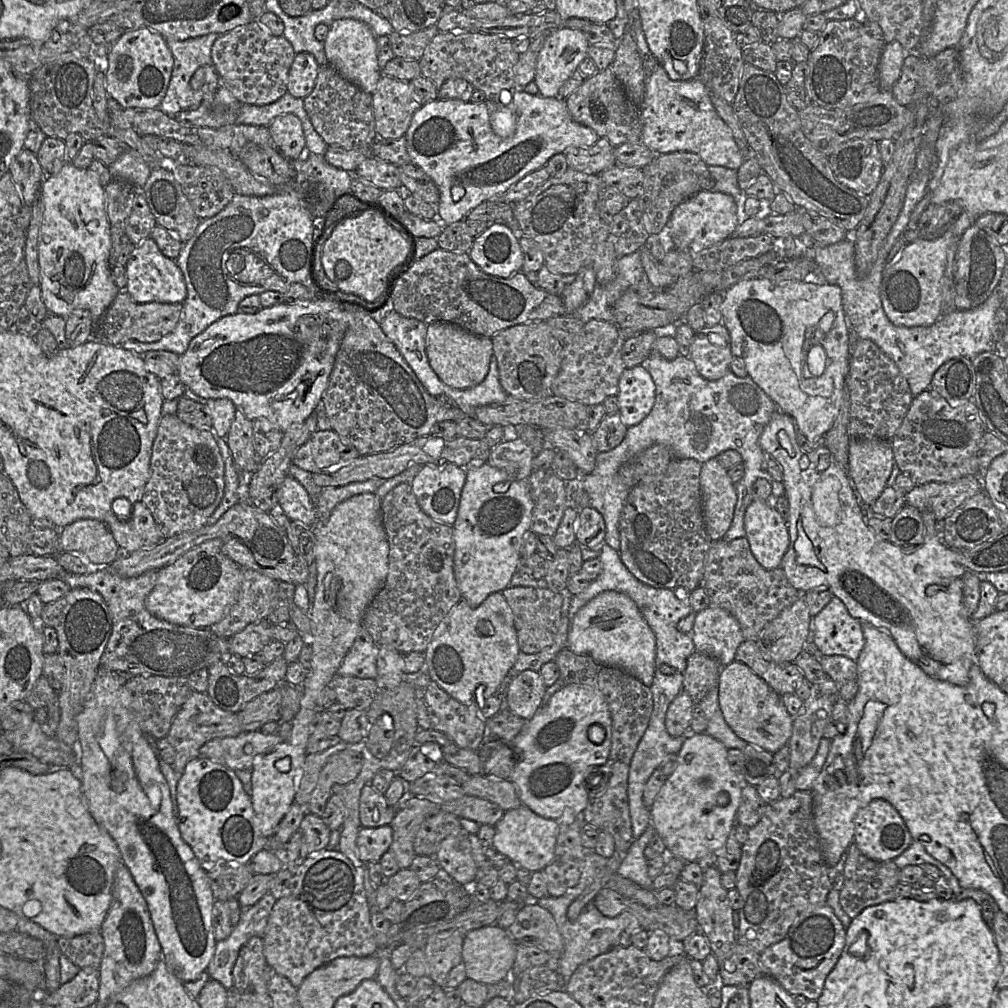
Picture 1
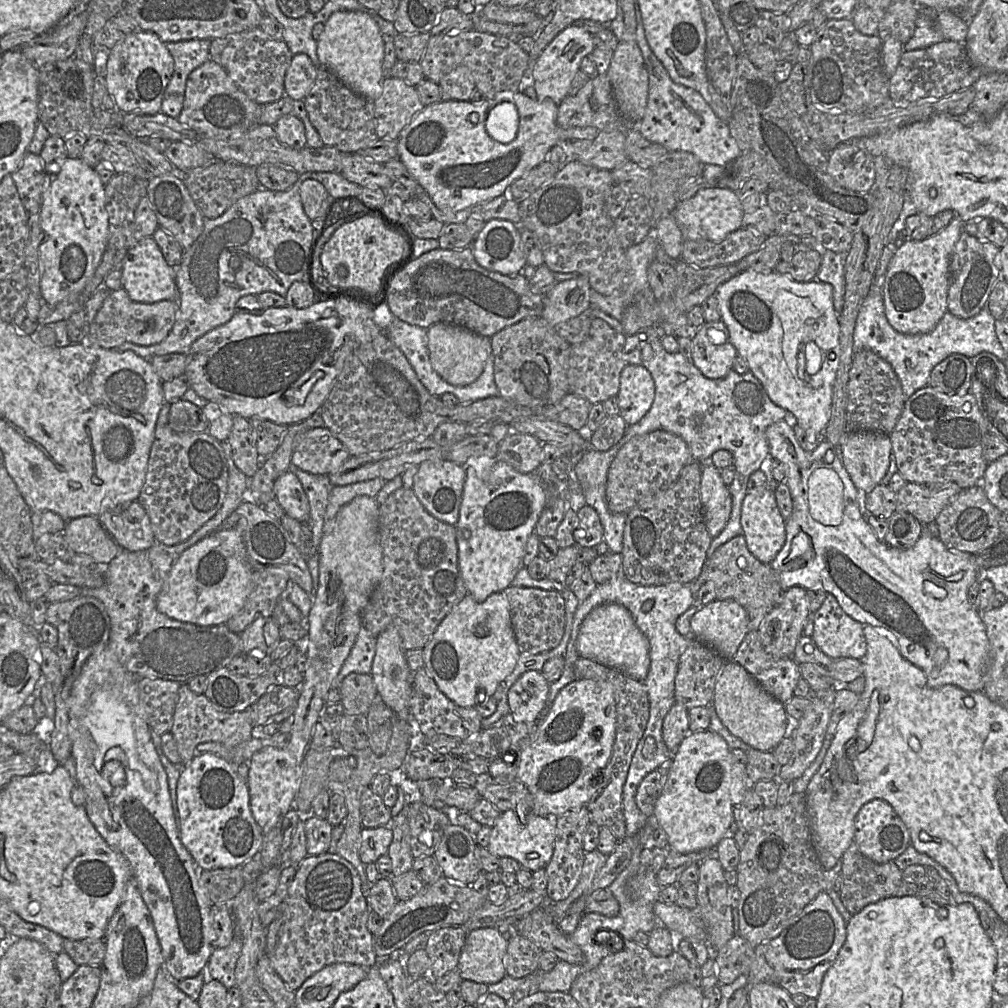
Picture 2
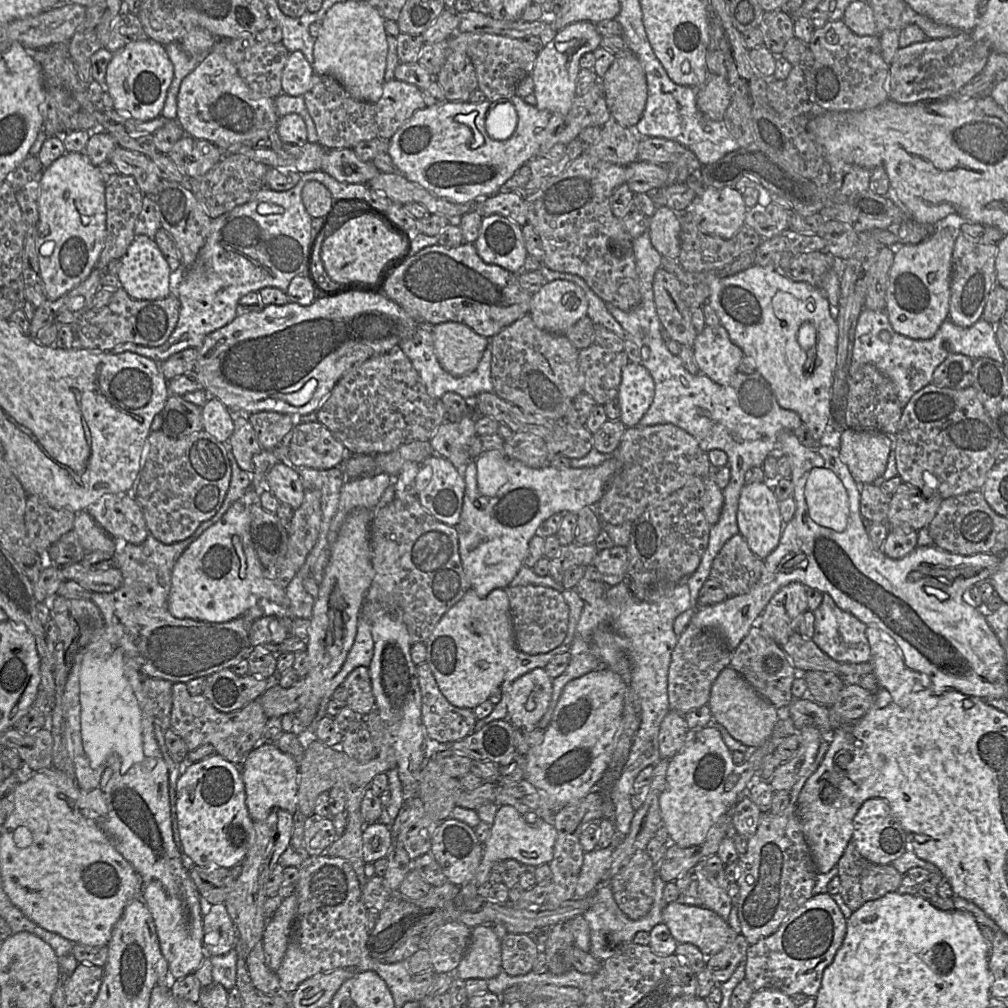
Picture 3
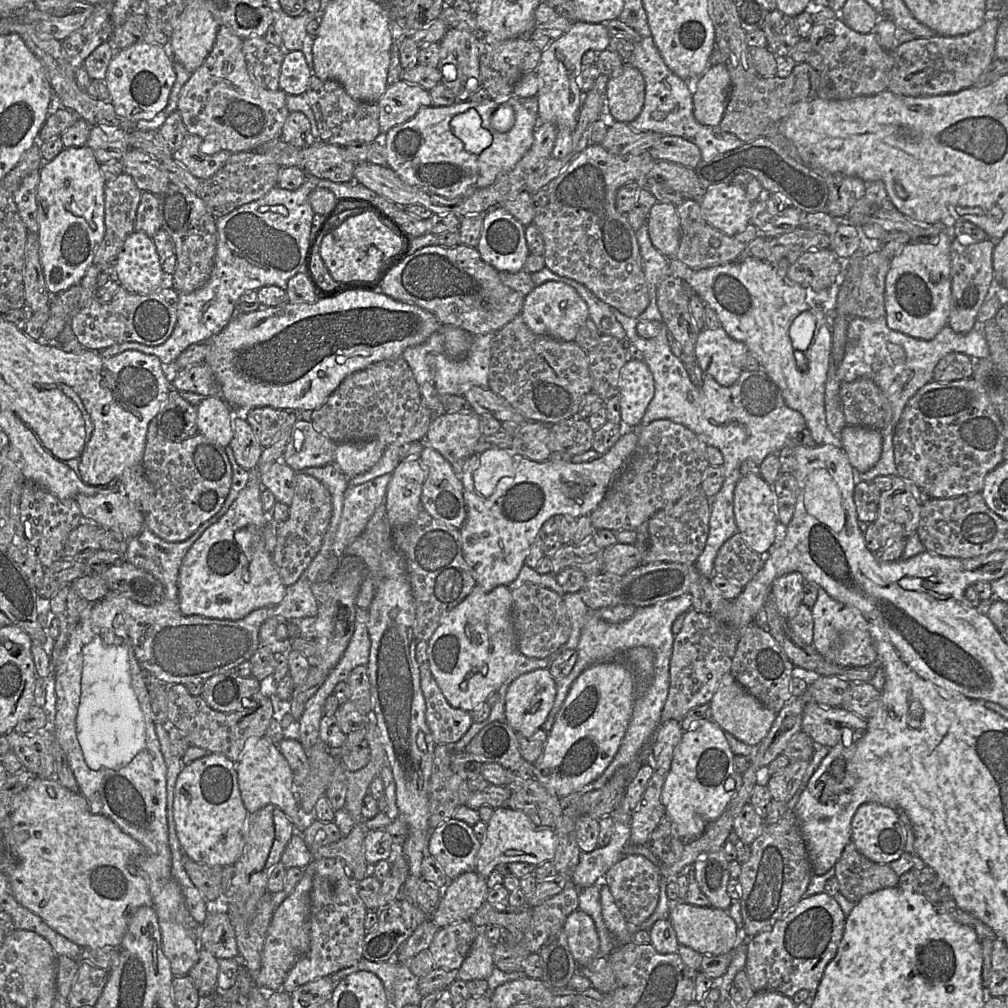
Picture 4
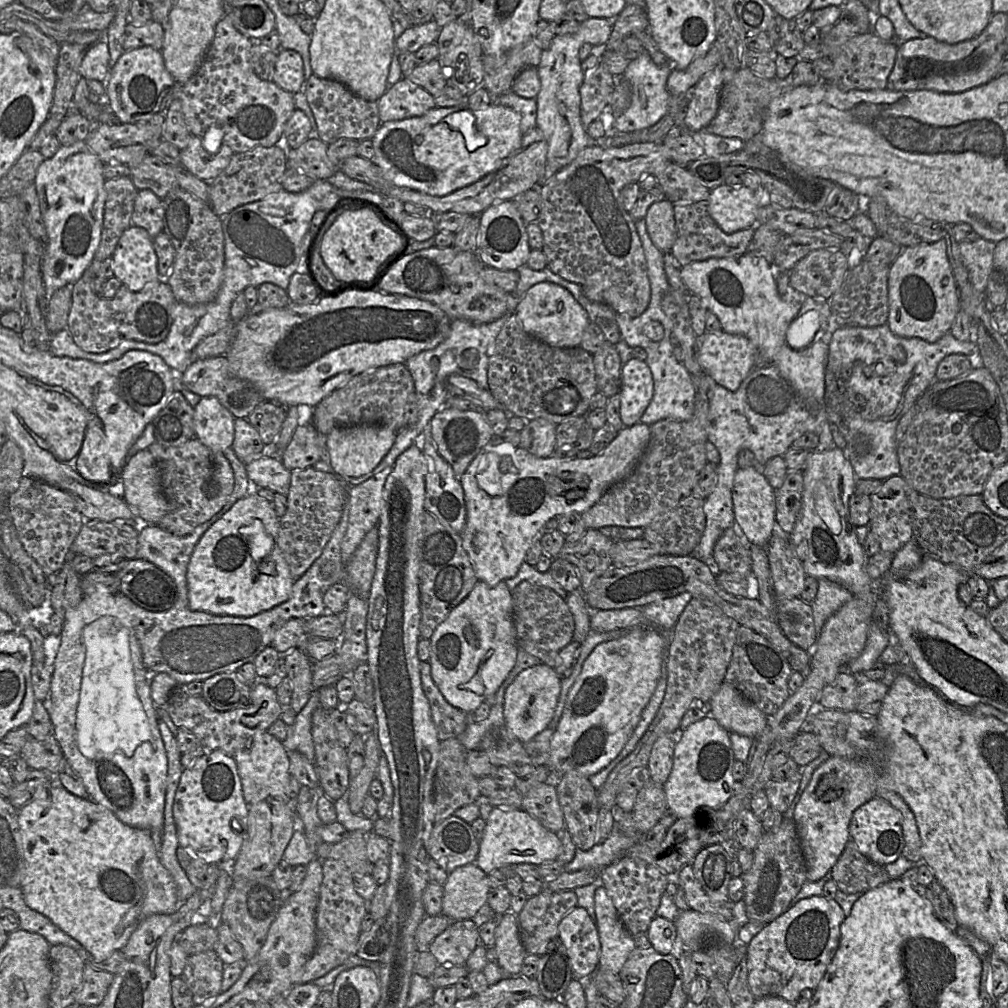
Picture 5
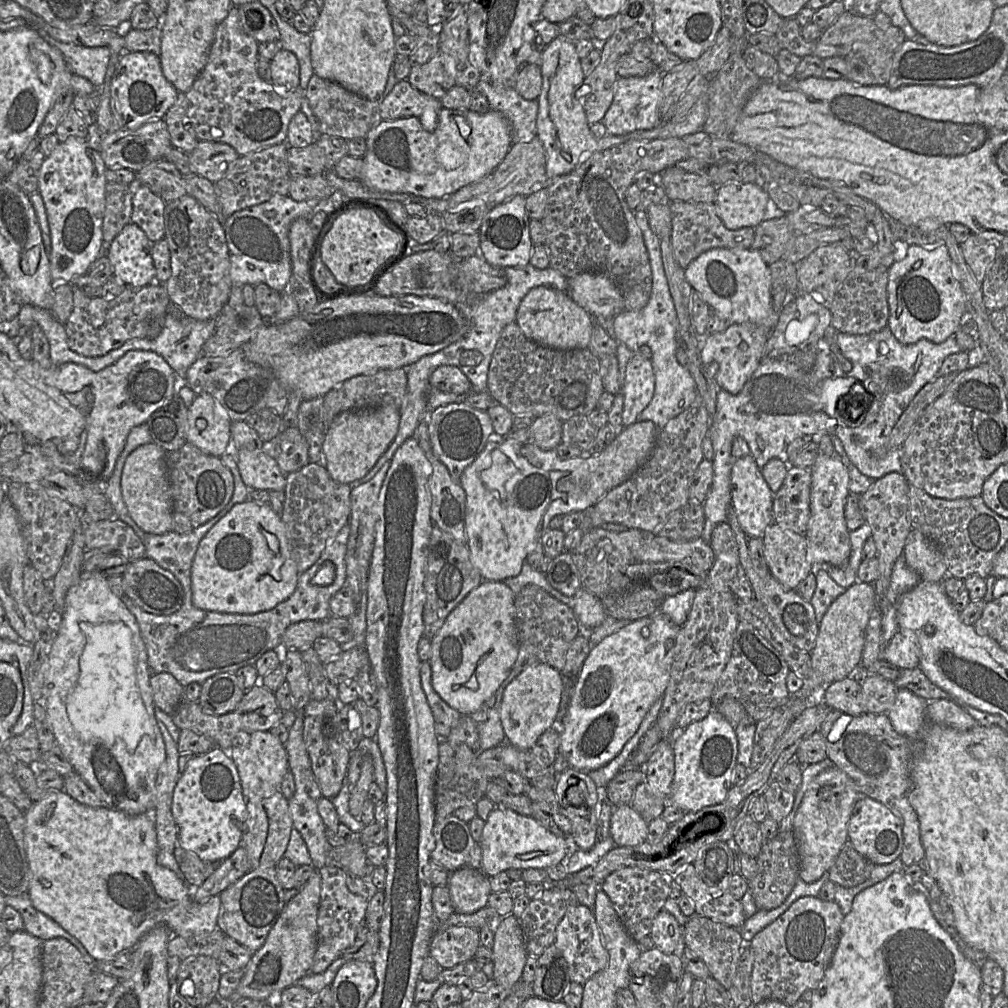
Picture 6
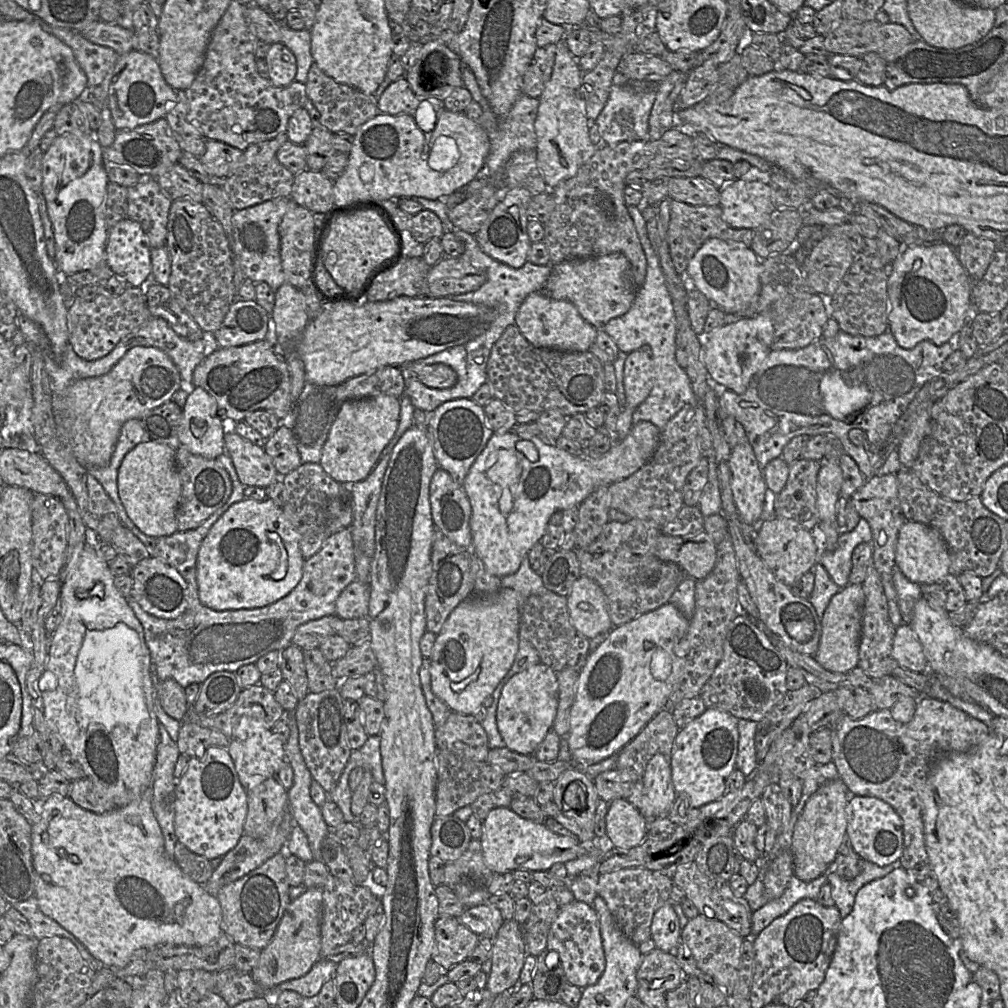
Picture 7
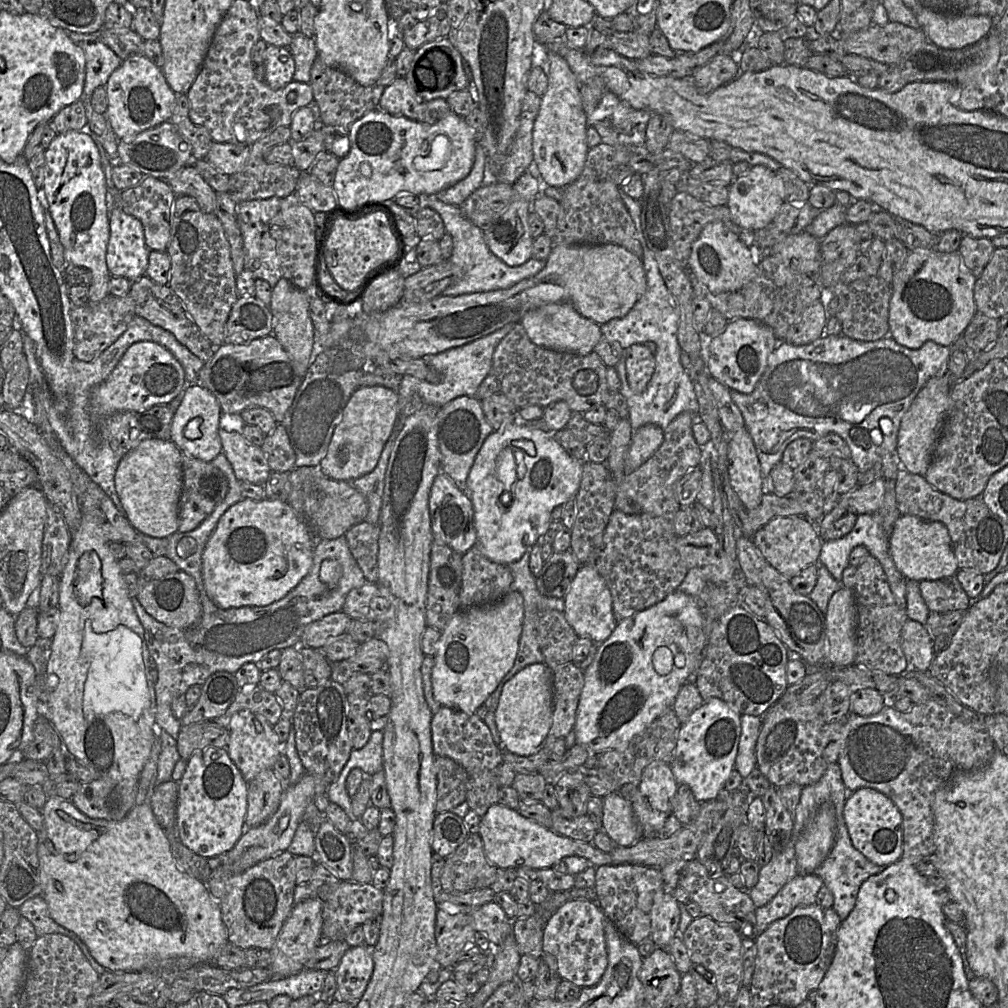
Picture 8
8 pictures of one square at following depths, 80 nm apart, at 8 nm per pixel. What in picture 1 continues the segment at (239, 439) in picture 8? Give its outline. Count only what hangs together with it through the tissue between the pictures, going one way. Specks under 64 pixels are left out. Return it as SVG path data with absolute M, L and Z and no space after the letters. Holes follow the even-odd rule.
M290 475L285 477L278 490L278 503L291 521L314 527L317 521L315 504L306 489Z

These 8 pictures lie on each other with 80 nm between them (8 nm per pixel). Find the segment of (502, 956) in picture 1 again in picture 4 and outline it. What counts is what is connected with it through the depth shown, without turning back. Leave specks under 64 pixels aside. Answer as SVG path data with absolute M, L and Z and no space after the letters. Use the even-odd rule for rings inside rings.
M478 928L472 948L457 971L457 978L465 982L476 979L487 980L495 967L493 963L494 949L495 945L488 940L485 932Z

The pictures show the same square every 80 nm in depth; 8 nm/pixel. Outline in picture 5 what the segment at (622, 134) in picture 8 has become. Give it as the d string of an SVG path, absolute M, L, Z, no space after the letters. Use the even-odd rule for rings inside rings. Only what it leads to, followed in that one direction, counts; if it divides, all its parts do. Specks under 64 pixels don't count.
M647 52L642 53L633 61L629 61L621 78L631 86L632 100L627 110L615 116L613 122L615 132L632 132L649 128L655 125L666 114L672 115L675 124L679 125L680 129L684 129L685 97L672 96L666 87L671 71L671 63L667 66L658 66L652 61Z

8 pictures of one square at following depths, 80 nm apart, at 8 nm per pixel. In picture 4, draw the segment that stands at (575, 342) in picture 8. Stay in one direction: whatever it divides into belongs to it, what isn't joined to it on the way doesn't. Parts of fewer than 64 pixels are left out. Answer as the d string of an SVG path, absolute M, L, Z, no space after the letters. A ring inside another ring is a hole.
M547 281L524 297L521 317L531 331L539 335L571 342L589 317L585 301L571 286L556 281Z

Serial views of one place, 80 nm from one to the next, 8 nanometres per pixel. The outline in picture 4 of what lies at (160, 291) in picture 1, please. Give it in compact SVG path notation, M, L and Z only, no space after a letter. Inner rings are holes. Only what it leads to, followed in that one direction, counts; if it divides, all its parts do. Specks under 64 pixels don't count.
M134 231L130 234L116 256L116 260L117 281L129 293L139 295L151 294L163 286L166 276L171 276L163 272L153 238L145 232Z

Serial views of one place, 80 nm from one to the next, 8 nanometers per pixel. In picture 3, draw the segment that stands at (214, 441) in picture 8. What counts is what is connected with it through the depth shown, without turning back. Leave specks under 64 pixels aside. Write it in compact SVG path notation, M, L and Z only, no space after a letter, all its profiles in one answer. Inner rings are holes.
M209 397L201 409L203 430L221 443L228 443L234 430L233 415L217 398Z

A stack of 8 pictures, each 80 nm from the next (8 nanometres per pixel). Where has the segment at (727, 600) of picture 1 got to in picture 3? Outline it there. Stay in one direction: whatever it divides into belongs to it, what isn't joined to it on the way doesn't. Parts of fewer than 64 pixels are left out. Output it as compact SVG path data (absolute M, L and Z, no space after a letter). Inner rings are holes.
M741 534L732 536L721 548L713 560L710 578L716 579L728 597L742 595L759 581L764 567L764 561L749 548Z

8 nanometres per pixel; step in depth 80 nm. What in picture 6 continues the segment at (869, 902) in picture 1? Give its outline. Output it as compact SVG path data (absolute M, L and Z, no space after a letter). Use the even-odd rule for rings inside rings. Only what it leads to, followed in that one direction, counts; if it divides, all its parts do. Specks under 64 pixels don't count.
M847 839L828 871L829 881L845 888L855 887L869 878L873 866L874 864L858 853Z

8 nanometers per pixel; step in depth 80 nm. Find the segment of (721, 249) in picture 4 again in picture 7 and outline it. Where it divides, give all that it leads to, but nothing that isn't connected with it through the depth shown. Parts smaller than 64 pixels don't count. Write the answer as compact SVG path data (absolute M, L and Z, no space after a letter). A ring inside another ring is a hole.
M673 199L671 201L670 225L669 225L669 248L671 257L678 273L686 275L688 264L698 249L711 238L724 241L743 243L751 248L754 238L754 230L747 228L733 228L722 217L720 206L690 205Z

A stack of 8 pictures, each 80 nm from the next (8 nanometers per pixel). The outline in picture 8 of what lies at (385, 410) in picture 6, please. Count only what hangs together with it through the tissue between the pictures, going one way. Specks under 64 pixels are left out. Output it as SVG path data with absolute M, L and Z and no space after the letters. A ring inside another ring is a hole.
M383 386L358 388L343 411L342 421L335 428L327 454L319 467L324 476L333 480L353 481L370 473L377 465L399 416L399 396Z

